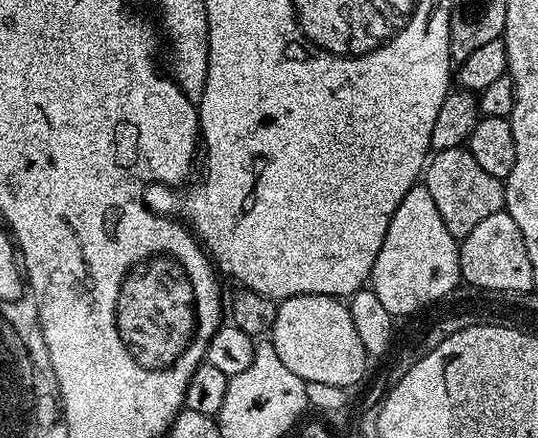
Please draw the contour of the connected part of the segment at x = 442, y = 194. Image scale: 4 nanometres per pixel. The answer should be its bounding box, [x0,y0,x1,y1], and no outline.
[422,146,504,240]

